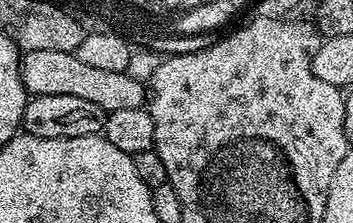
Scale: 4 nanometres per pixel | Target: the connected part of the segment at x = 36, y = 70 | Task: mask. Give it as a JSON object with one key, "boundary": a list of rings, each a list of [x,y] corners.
{"boundary":[[[27,51],[23,54],[20,74],[29,94],[38,95],[75,95],[90,103],[98,103],[105,114],[123,111],[126,107],[145,108],[146,85],[130,74],[118,71],[101,71],[82,63],[75,53],[66,51]]]}

